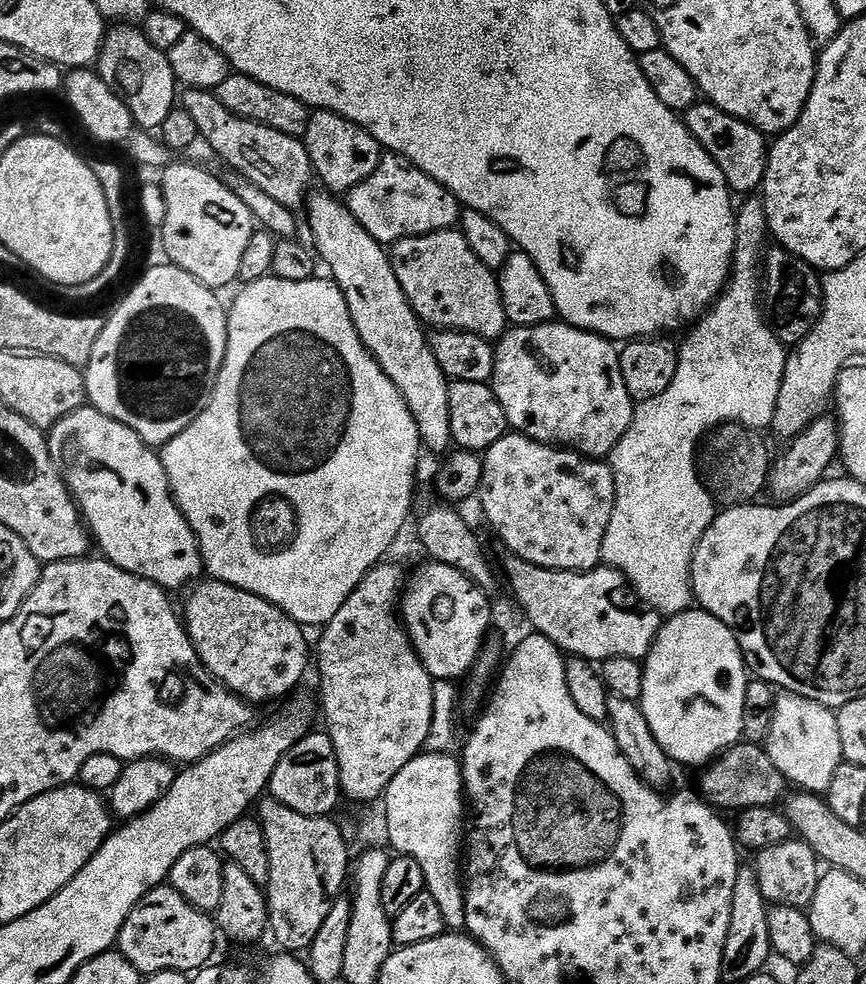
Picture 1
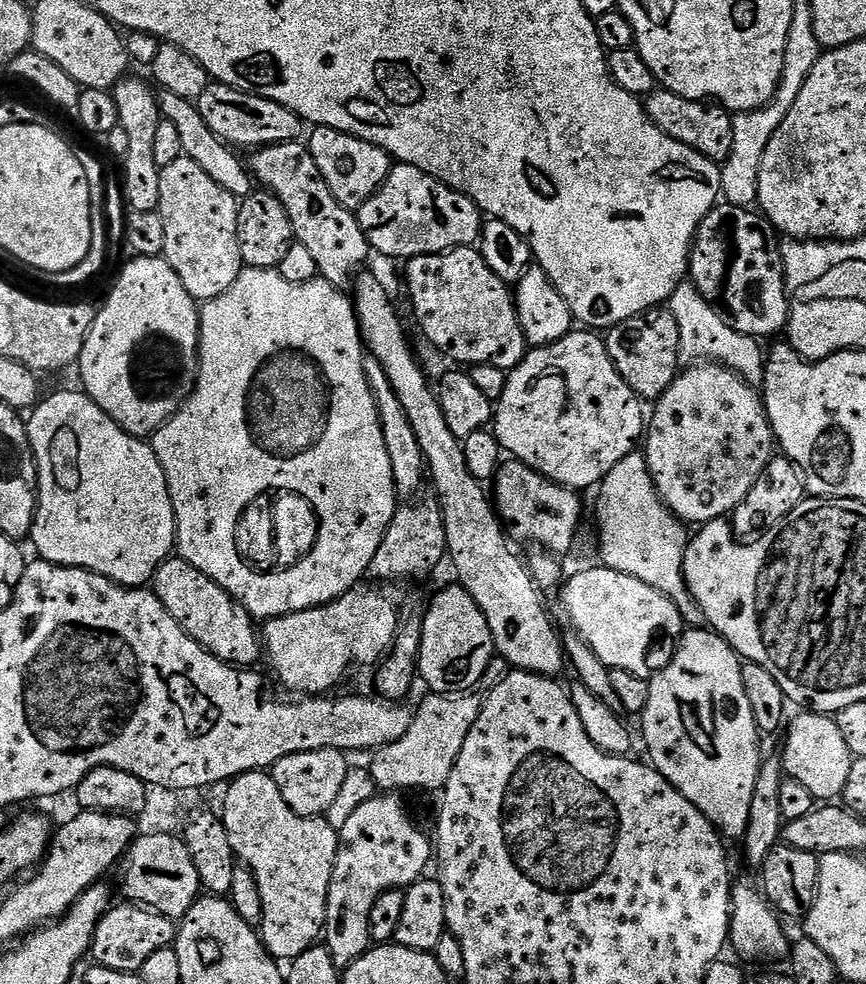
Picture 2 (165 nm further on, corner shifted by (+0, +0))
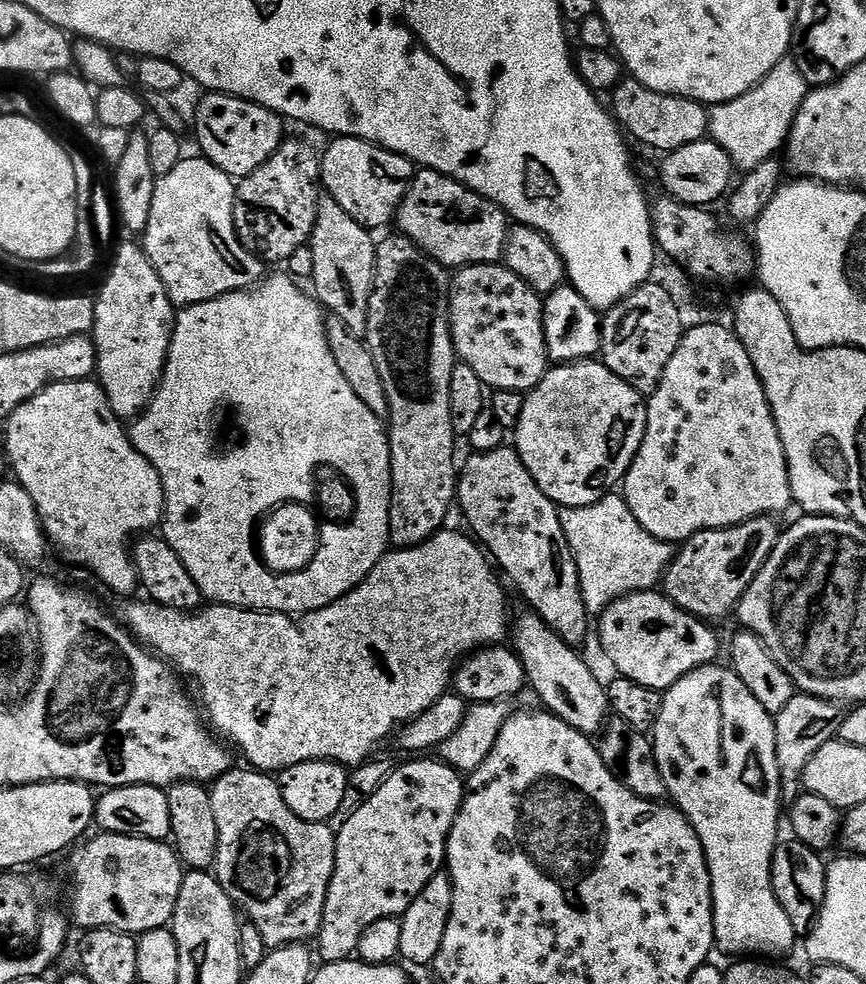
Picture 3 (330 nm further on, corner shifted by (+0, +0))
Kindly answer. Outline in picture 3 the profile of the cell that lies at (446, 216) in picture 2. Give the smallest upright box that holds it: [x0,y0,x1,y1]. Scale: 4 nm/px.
[395,170,510,270]

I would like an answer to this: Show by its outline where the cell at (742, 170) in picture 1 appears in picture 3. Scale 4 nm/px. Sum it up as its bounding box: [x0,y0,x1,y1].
[610,78,709,154]

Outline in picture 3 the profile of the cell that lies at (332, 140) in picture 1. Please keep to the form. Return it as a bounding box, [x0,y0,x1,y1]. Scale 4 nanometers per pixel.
[320,136,412,230]

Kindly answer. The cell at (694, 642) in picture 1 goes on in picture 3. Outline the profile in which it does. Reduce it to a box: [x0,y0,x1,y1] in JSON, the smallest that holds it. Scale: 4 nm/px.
[654,663,798,958]

